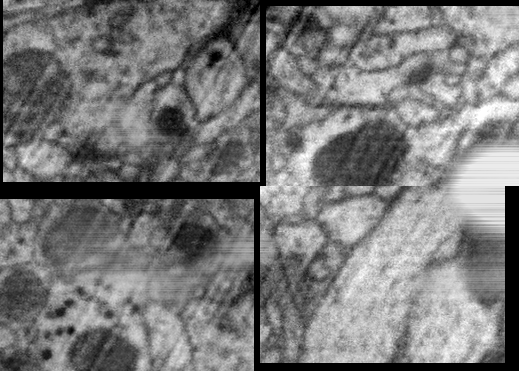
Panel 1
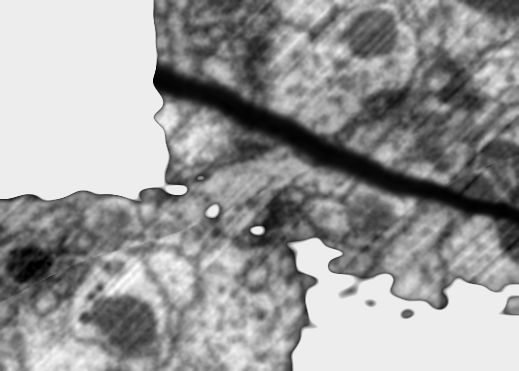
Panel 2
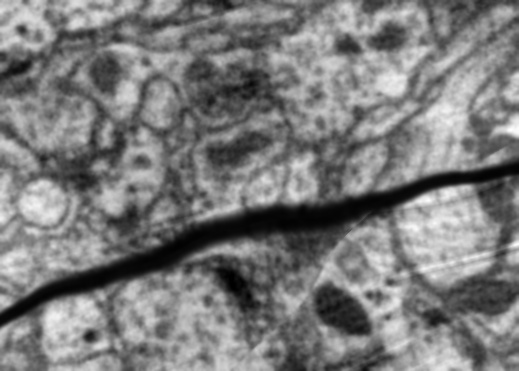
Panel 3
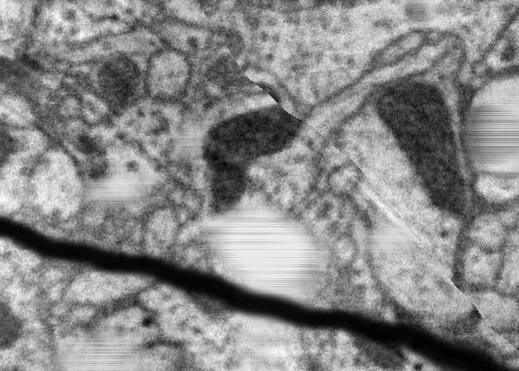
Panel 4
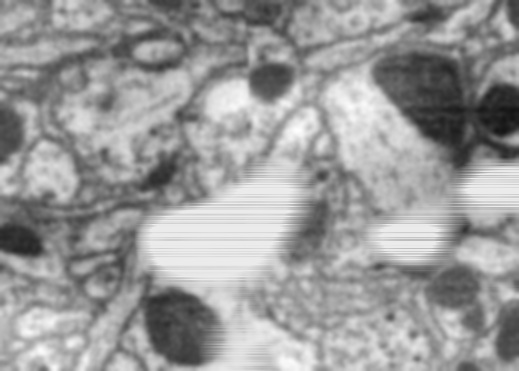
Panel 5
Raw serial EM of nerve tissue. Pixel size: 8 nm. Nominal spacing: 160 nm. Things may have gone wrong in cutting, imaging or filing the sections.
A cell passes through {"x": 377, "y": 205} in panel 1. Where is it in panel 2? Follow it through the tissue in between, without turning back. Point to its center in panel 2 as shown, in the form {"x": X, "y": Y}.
{"x": 382, "y": 203}

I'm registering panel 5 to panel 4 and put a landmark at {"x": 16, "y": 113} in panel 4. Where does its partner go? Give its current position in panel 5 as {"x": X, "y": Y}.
{"x": 8, "y": 112}

